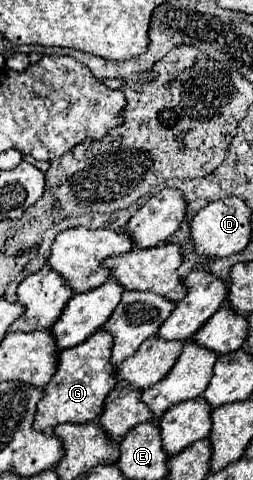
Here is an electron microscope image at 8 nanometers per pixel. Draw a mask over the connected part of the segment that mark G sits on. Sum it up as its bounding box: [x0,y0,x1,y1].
[33,329,117,431]

